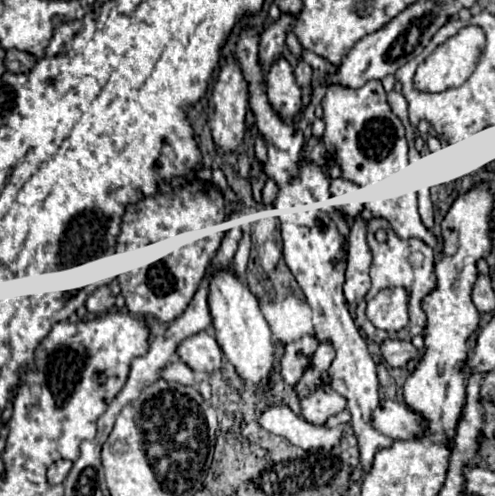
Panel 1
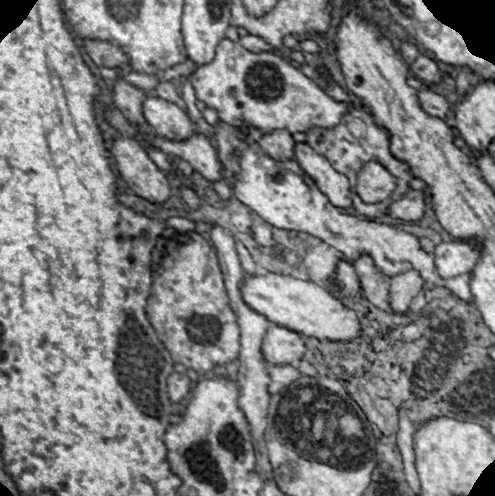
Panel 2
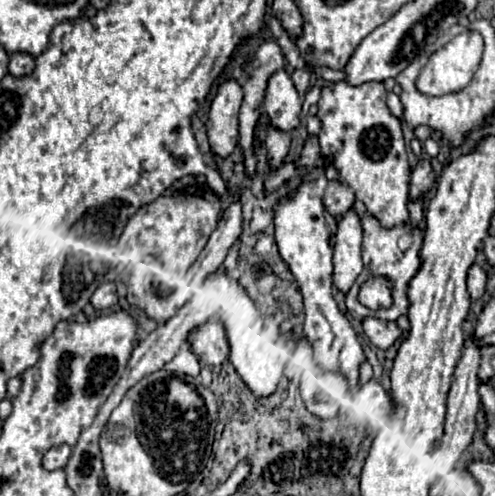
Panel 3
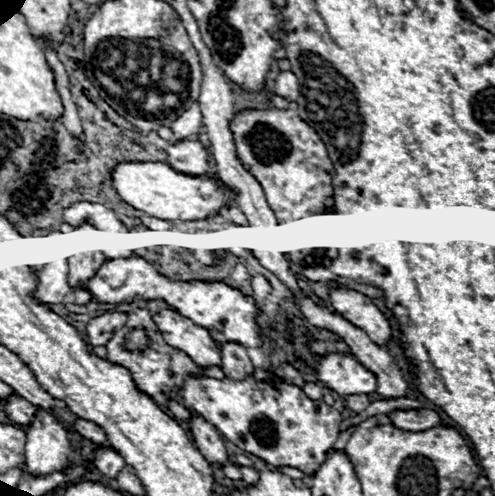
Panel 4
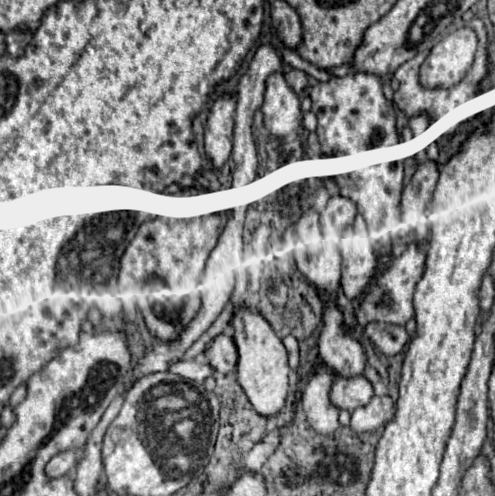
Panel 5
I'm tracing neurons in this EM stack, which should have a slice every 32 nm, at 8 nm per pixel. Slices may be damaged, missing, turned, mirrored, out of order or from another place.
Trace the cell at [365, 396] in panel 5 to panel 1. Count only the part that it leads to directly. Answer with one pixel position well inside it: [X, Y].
[316, 408]

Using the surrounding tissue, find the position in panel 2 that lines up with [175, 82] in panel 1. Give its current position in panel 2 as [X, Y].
[89, 192]

